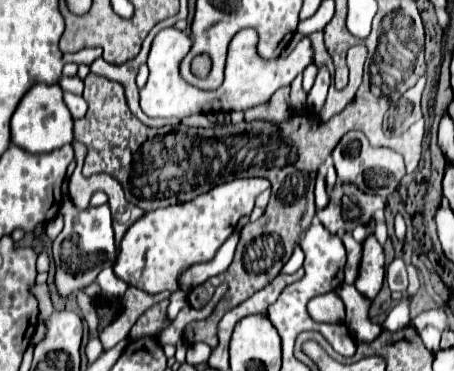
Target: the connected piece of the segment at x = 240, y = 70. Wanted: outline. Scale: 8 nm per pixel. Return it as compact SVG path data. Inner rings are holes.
M169 27L160 30L152 42L152 50L148 56L148 68L150 76L146 86L140 90L140 106L142 110L156 118L186 118L192 114L206 114L206 112L232 112L232 110L242 110L246 112L248 108L260 106L270 100L270 96L282 88L290 86L292 80L302 74L302 70L312 64L312 46L310 40L304 36L302 42L290 52L286 58L276 58L276 60L264 60L256 52L256 30L244 28L231 40L226 58L224 81L218 90L200 90L188 84L180 76L180 62L186 52L192 48L192 38L184 34L176 27Z

